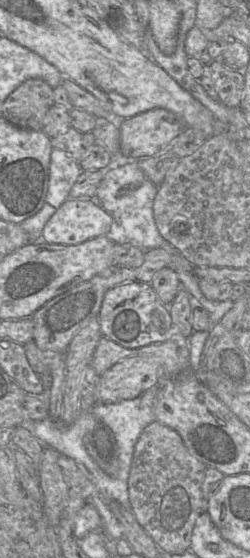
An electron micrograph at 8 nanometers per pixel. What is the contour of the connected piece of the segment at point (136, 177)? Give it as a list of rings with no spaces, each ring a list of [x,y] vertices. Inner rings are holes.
[[[118,160],[108,168],[97,188],[95,198],[114,219],[115,235],[131,245],[148,251],[163,248],[172,257],[171,266],[178,274],[181,288],[185,289],[192,300],[196,300],[209,313],[213,324],[234,306],[234,301],[213,301],[207,299],[199,288],[199,278],[194,273],[194,266],[179,251],[167,242],[159,233],[153,216],[153,202],[158,186],[149,181],[138,166],[136,160]]]

